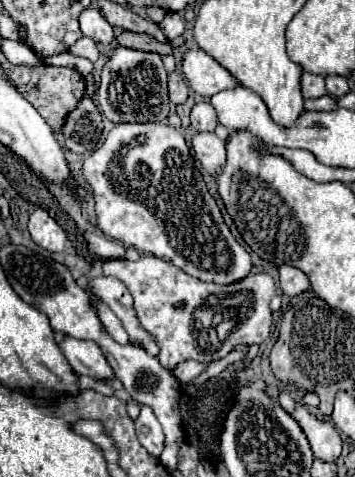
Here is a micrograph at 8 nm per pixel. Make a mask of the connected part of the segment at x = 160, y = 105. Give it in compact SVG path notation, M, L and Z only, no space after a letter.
M117 47L101 71L101 85L97 89L101 113L111 123L161 123L169 113L167 71L157 53L143 53L127 47Z

